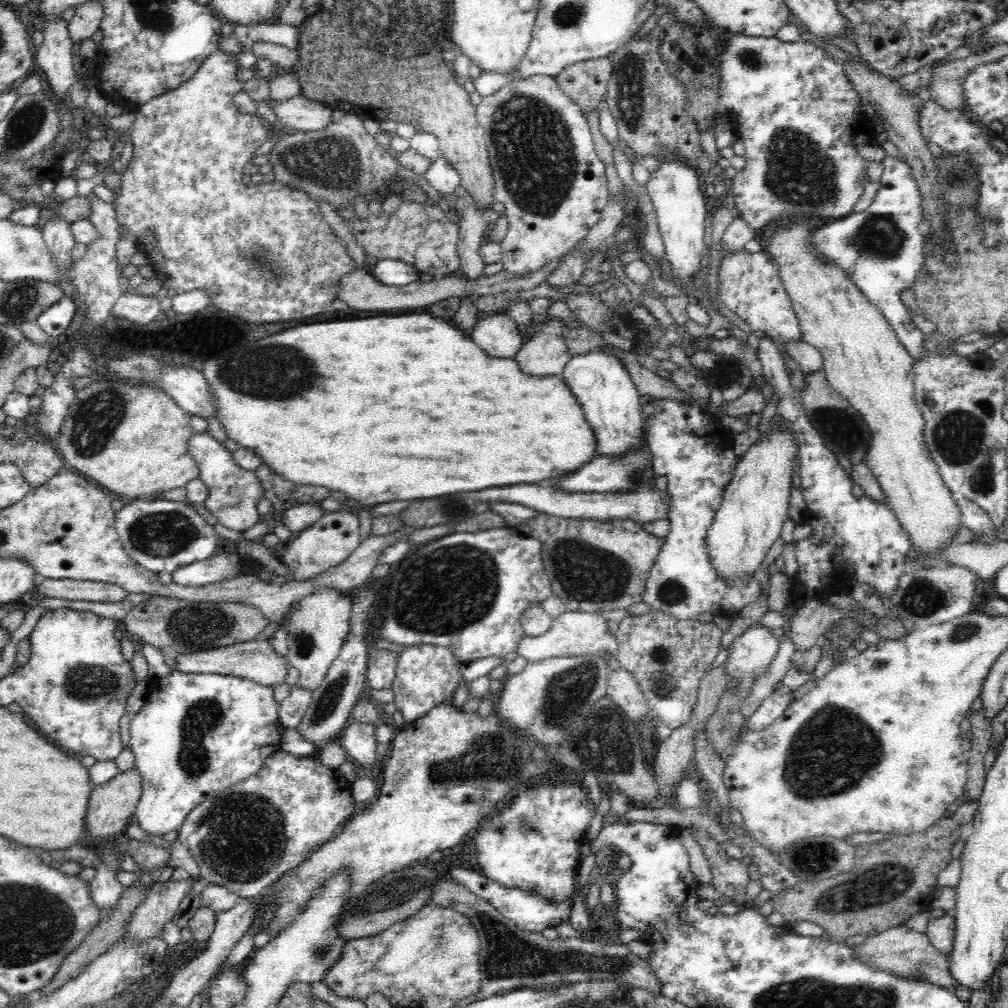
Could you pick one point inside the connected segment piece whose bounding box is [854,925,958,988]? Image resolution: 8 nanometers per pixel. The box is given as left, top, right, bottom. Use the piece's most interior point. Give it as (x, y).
(905, 953)

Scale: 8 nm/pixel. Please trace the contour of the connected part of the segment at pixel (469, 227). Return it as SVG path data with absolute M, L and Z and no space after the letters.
M465 195L465 200L458 203L458 213L460 216L457 244L457 255L460 259L458 273L468 280L474 280L484 276L482 270L486 264L479 253L484 232L500 215L492 207L480 209L469 195Z

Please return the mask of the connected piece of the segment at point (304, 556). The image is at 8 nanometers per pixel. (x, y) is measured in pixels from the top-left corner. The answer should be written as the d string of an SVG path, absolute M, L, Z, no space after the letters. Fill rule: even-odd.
M326 512L323 518L314 522L310 528L292 536L283 545L284 549L280 556L280 560L292 570L292 580L312 580L314 576L346 560L362 541L360 540L359 518L360 515L352 512Z

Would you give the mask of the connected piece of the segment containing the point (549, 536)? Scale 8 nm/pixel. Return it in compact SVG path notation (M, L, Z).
M538 512L538 516L530 518L526 525L530 527L529 536L540 541L544 547L542 565L550 579L553 594L562 599L568 611L574 612L620 611L640 602L648 574L664 544L664 538L648 534L641 524L630 520L575 520Z

